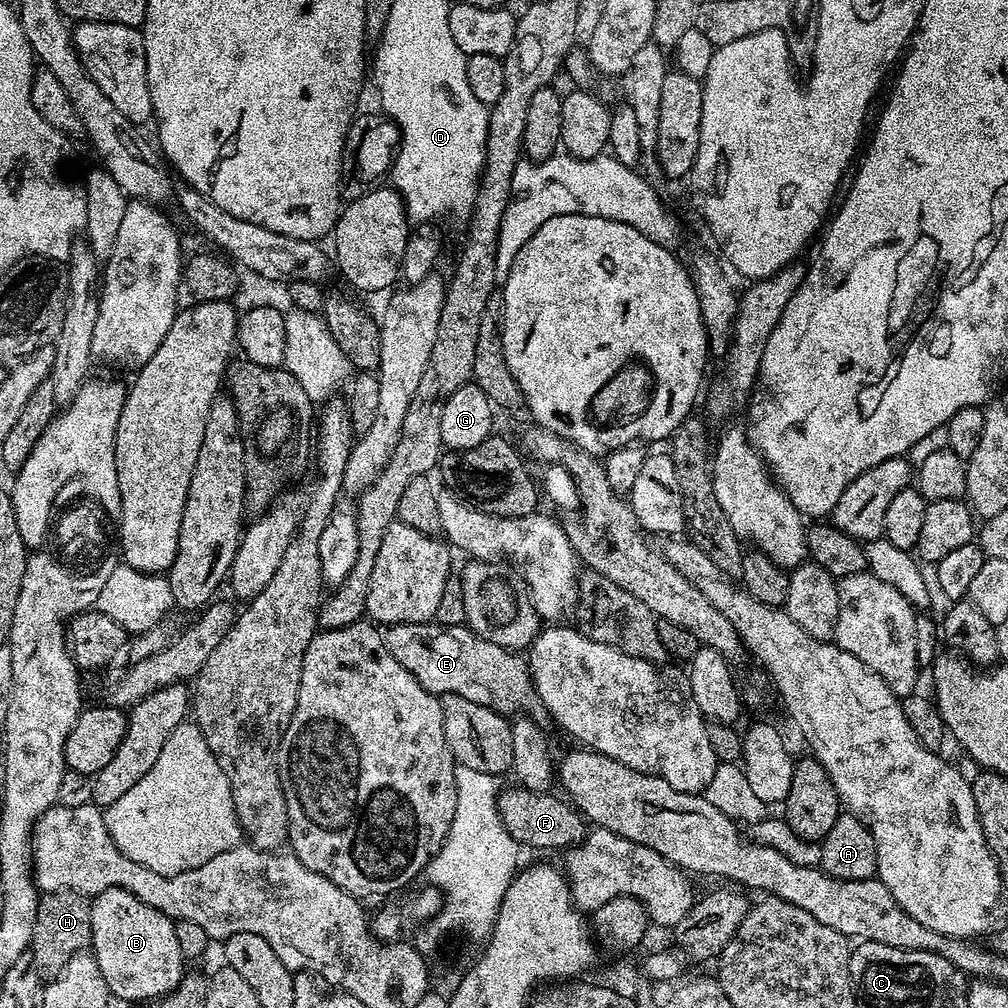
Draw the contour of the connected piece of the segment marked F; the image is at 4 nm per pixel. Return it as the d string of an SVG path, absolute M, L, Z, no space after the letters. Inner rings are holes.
M523 786L515 787L505 787L496 797L496 805L506 830L514 837L517 844L525 849L560 848L559 850L567 850L584 841L585 817L581 816L567 799L559 800L558 797L552 796L553 794L531 792Z

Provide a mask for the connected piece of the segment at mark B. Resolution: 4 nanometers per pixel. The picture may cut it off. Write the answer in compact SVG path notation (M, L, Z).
M111 888L102 890L91 897L90 926L92 927L91 955L98 962L98 970L102 970L102 978L106 978L106 986L117 1001L149 1000L155 1002L160 997L170 994L180 984L186 974L186 961L182 949L178 946L178 938L174 934L174 922L166 914L154 910L154 906L146 906L130 890Z

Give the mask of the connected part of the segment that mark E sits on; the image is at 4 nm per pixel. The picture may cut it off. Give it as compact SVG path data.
M394 624L383 633L383 638L386 642L386 650L390 650L390 654L394 654L394 659L405 670L414 674L414 678L427 692L462 694L462 698L470 698L470 702L478 702L478 706L486 706L501 714L527 713L537 722L543 721L542 718L545 719L546 711L532 682L529 661L515 651L498 646L489 640L483 640L471 628L467 626L439 628L428 624Z

